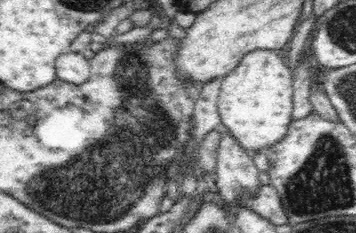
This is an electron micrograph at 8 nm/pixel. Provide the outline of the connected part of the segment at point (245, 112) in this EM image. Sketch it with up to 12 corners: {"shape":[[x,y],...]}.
{"shape":[[255,50],[221,79],[221,124],[252,155],[293,121],[280,52]]}

